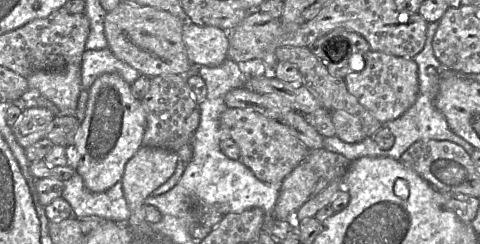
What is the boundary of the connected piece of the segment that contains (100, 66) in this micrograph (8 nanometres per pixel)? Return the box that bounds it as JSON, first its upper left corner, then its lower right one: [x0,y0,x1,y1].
[81,47,141,91]

